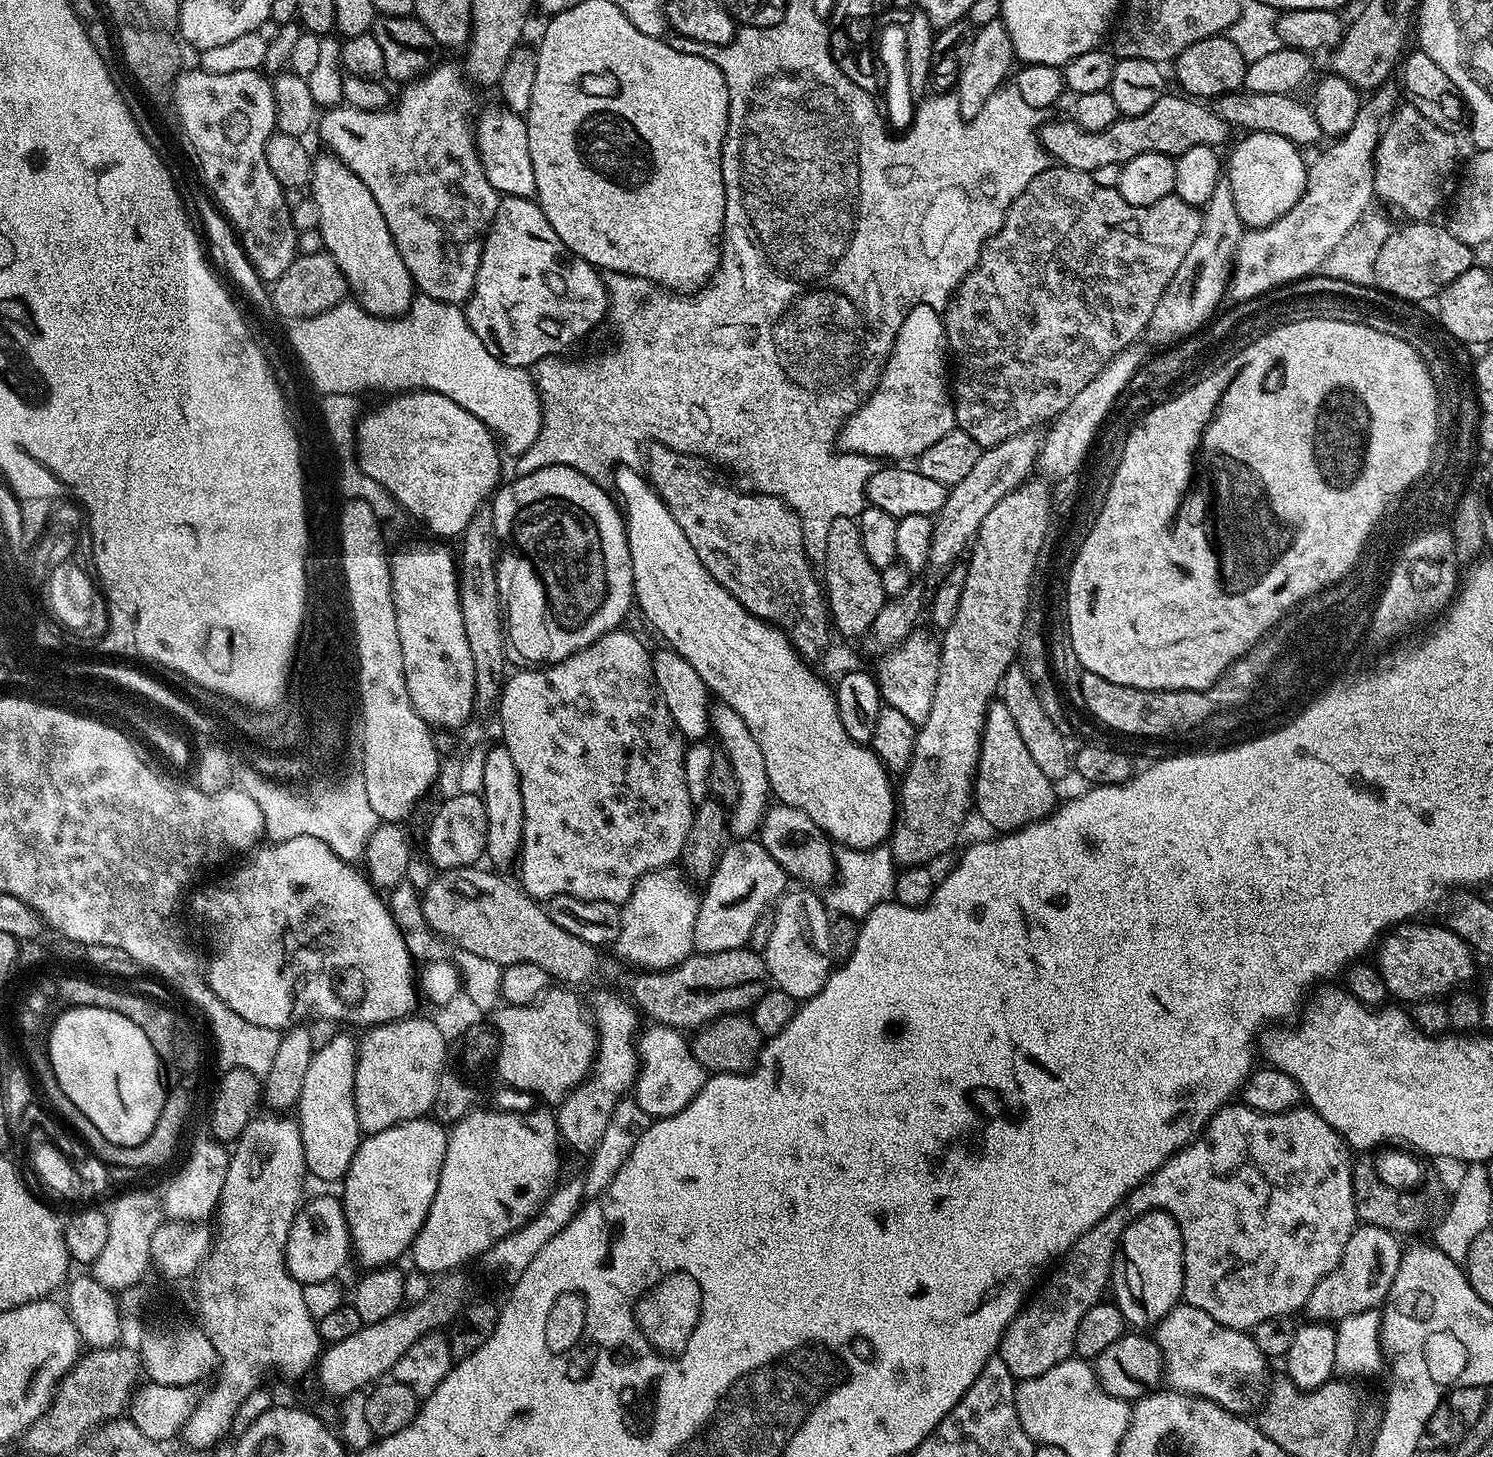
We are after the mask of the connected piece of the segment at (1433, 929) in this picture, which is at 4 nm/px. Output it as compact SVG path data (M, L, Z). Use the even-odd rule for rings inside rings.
M1414 922L1411 924L1399 925L1393 929L1375 949L1374 967L1380 971L1382 982L1386 982L1386 990L1389 997L1397 996L1400 1000L1415 1002L1420 1000L1434 1000L1447 997L1446 994L1462 978L1468 978L1475 974L1476 964L1472 961L1474 950L1458 934L1454 934L1446 926L1440 928L1432 924L1427 928L1424 922Z

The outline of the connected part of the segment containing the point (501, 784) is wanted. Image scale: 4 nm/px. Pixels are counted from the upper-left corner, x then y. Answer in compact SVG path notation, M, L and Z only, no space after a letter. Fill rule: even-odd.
M502 746L488 748L486 763L482 769L482 790L479 795L486 806L486 846L484 856L487 863L496 870L508 870L520 859L520 843L522 842L522 786L518 769L514 767L514 758L510 758L510 750Z

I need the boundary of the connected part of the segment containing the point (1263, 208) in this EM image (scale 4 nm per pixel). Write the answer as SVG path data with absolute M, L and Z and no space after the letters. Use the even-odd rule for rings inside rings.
M1248 132L1245 140L1232 152L1232 157L1226 160L1226 177L1229 180L1230 190L1233 192L1234 203L1238 210L1238 217L1249 229L1265 228L1272 224L1282 214L1286 214L1302 198L1308 170L1306 160L1300 157L1301 149L1290 143L1286 138L1278 134L1266 134L1265 132Z

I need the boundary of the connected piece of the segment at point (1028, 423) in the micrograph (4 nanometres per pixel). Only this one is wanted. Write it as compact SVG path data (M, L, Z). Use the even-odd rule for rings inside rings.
M1050 166L1042 170L1042 174L1034 177L1030 186L1026 186L1026 190L1022 190L1022 194L1010 206L1004 225L984 245L975 270L969 272L966 279L956 289L956 295L948 301L947 308L942 312L946 348L950 353L951 363L954 365L950 391L952 403L956 405L956 428L970 434L970 438L974 438L974 442L978 442L981 449L985 449L1006 442L1006 438L1014 438L1014 434L1031 432L1039 429L1041 427L1039 424L1047 425L1055 420L1061 412L1066 410L1066 406L1070 406L1070 402L1074 402L1074 398L1084 387L1090 386L1095 376L1118 353L1133 347L1137 343L1136 339L1147 333L1154 308L1158 306L1167 284L1174 278L1178 266L1189 253L1195 238L1198 237L1198 232L1202 228L1201 213L1197 205L1182 202L1182 198L1174 194L1150 206L1130 206L1130 202L1126 202L1126 198L1122 198L1122 194L1115 188L1098 186L1091 172L1079 172L1073 168Z

